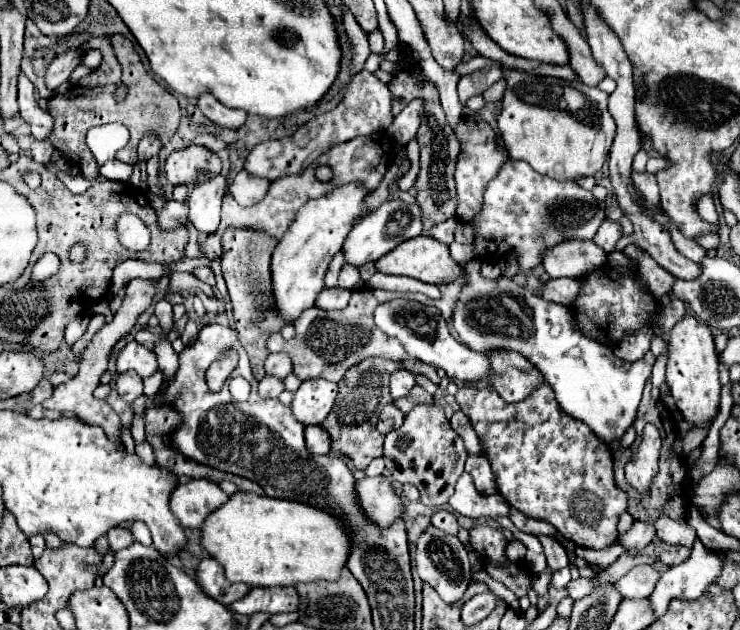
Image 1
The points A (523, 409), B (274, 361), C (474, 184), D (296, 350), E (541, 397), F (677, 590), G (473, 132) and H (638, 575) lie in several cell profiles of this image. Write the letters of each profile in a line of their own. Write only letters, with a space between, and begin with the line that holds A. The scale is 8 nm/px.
A E
B
C G
D
F
H

